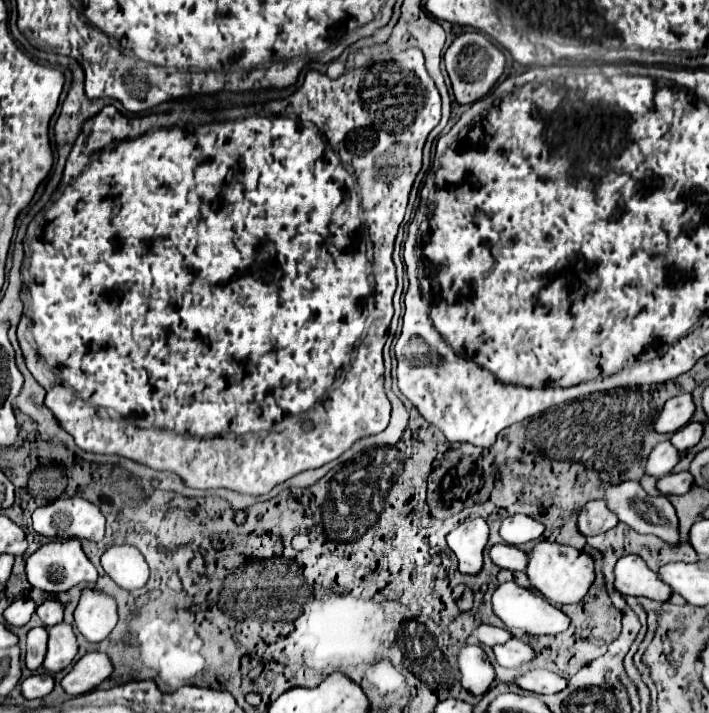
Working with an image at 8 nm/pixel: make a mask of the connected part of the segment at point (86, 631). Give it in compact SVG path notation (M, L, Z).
M84 589L80 603L74 611L74 619L78 631L90 643L100 643L110 635L118 621L116 601L96 589Z

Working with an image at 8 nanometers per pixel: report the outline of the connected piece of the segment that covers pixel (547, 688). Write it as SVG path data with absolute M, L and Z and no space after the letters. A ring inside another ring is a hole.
M532 667L532 669L524 671L514 681L516 681L518 687L522 687L526 691L532 691L536 695L550 695L550 693L562 691L566 687L564 677L560 677L560 675L556 675L548 669L540 669L540 667Z

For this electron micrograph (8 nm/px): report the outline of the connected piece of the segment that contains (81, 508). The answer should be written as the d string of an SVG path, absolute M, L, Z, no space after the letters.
M56 499L50 505L38 507L32 513L34 531L48 539L88 539L102 541L104 537L104 515L96 505L86 499Z

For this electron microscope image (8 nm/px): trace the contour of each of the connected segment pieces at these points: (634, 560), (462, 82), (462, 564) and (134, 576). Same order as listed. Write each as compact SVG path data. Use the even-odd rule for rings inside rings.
M624 555L616 563L616 567L614 567L614 587L624 595L638 595L638 597L654 599L654 601L668 601L670 591L672 591L636 555Z
M470 31L470 33L458 35L444 53L446 71L452 81L456 101L466 105L466 103L474 103L482 99L492 89L492 85L498 81L498 77L504 73L504 61L506 61L504 53L496 45L492 45L482 33ZM484 53L486 53L486 59L484 59Z
M482 517L462 523L446 535L448 547L458 557L458 569L462 573L478 573L482 569L482 551L488 541L488 525Z
M114 545L102 555L102 567L108 577L122 589L134 591L148 581L148 563L132 545Z

